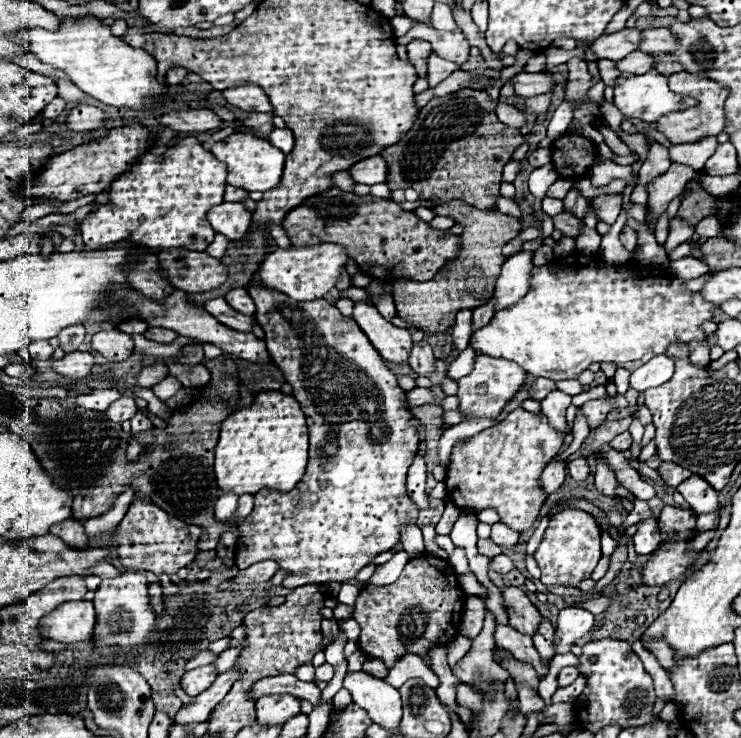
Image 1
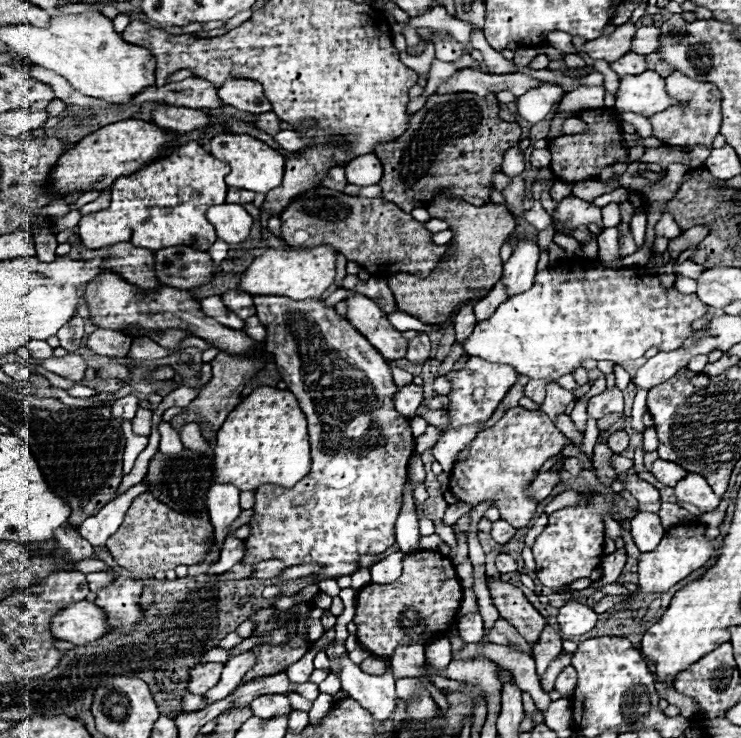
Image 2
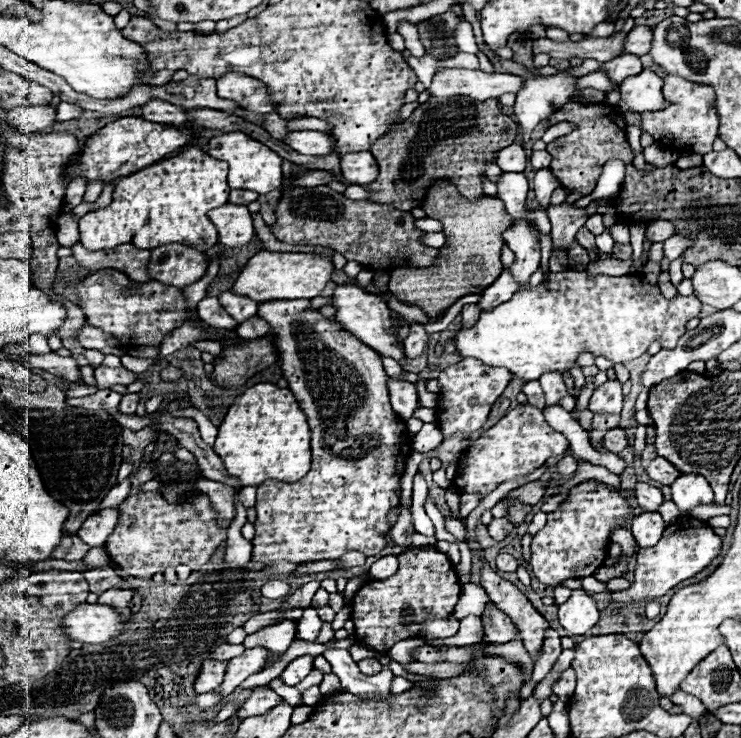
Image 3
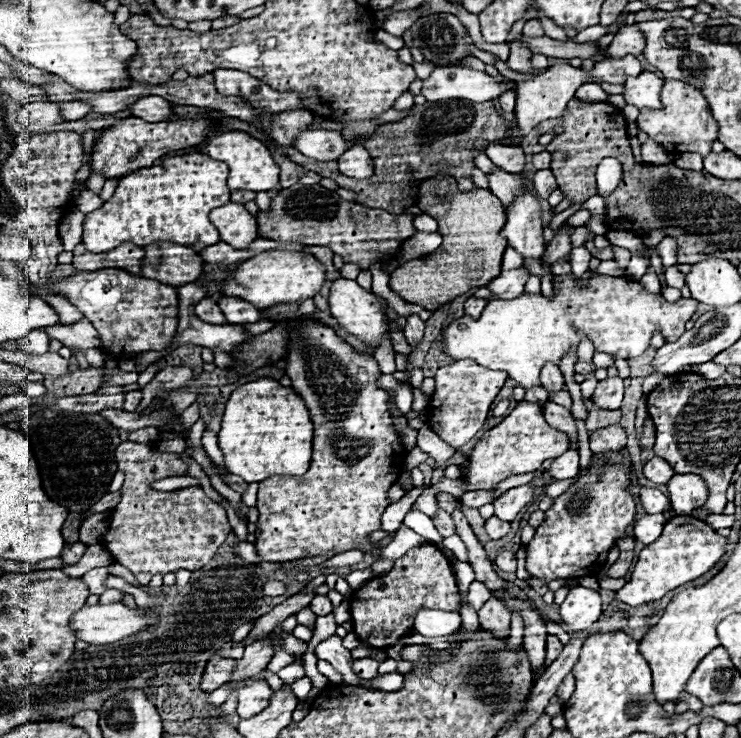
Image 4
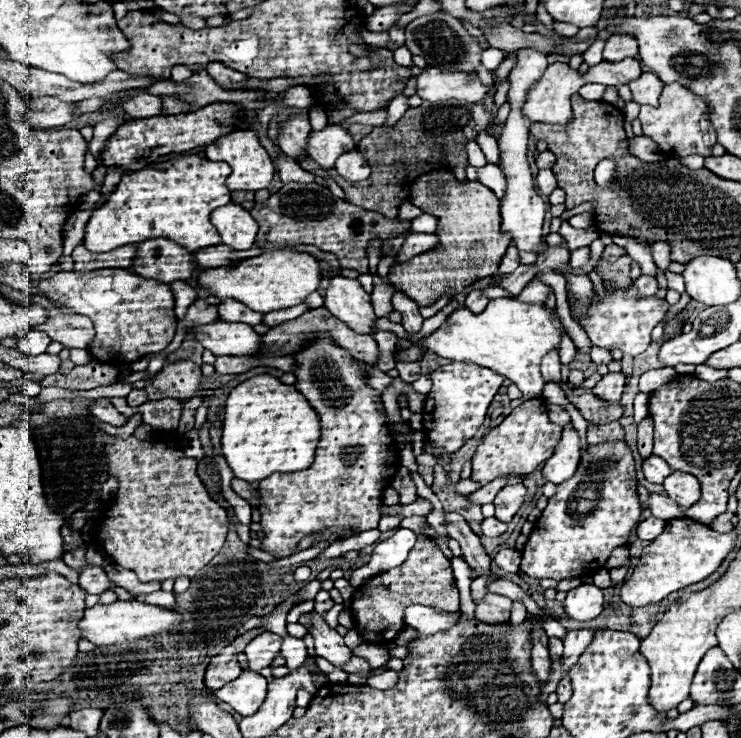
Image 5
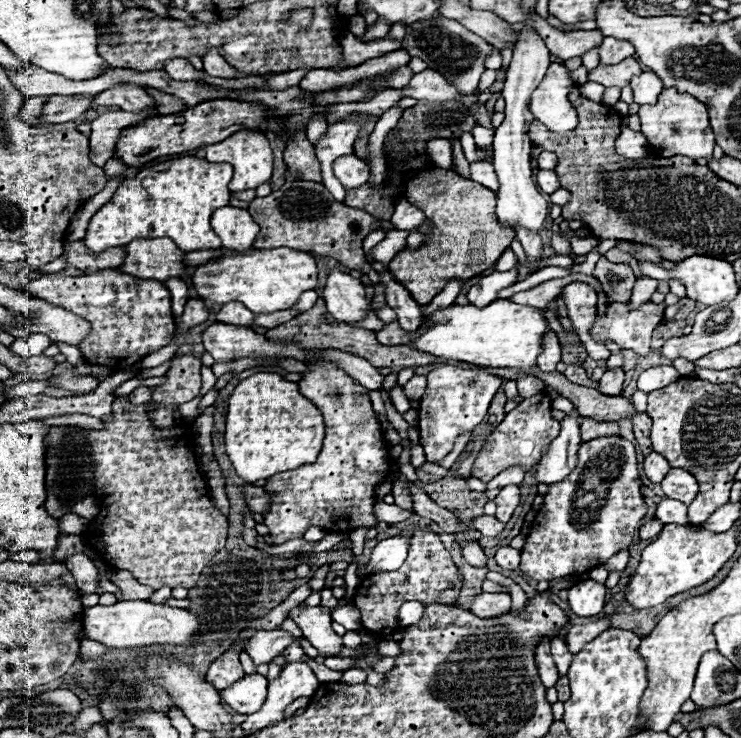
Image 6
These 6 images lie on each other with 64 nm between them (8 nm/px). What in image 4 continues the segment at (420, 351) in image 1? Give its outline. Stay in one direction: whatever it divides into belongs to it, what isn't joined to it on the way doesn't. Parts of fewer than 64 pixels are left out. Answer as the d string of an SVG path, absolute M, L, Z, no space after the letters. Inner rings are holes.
M410 316L408 324L404 328L404 336L406 336L406 342L412 348L416 348L422 342L422 338L424 338L424 322L418 316Z

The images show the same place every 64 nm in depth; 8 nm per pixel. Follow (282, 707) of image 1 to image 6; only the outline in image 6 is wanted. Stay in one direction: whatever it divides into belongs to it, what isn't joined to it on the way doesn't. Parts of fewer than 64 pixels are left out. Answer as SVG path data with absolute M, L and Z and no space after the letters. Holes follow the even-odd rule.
M246 674L238 684L220 690L220 698L238 714L254 714L266 700L266 686L268 680L262 674Z

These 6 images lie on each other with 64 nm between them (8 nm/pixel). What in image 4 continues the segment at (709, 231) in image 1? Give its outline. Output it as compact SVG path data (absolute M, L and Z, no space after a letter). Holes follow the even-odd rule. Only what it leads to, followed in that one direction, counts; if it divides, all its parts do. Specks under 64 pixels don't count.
M666 236L658 246L658 254L662 258L662 264L668 268L672 264L676 264L676 254L678 254L678 244L676 244L676 238L670 238Z

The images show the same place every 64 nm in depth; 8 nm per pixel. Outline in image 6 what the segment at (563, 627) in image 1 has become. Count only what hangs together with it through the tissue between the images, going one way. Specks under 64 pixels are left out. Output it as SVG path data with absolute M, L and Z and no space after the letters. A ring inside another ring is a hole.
M582 580L568 590L568 604L576 616L588 618L602 612L606 588L594 580Z

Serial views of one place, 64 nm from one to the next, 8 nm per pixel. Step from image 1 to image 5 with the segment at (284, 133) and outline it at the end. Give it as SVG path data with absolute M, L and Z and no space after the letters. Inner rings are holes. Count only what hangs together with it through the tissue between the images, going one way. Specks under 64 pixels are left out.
M326 126L324 130L310 132L306 138L306 154L314 158L324 170L330 170L334 160L352 148L352 136L340 126Z

